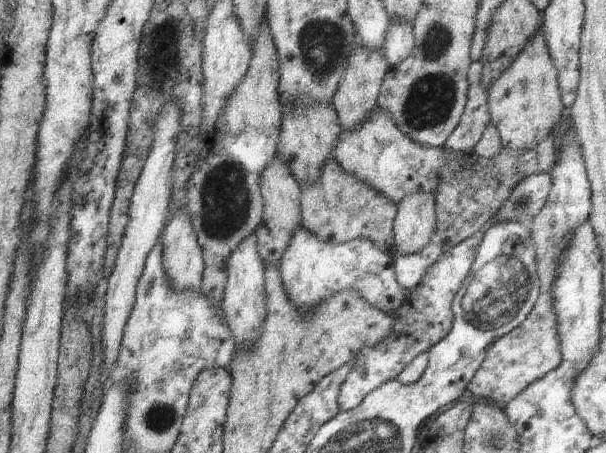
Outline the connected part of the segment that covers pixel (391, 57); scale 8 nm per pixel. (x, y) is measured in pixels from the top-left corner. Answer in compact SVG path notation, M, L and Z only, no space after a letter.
M399 19L391 20L389 34L386 37L384 55L387 62L392 66L401 65L416 46L415 32L412 23Z

